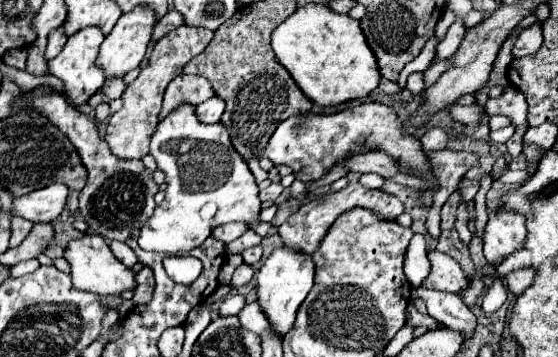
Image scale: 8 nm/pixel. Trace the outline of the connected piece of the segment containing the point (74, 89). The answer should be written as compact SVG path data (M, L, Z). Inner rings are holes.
M92 25L84 27L82 31L76 31L72 37L68 37L68 43L64 45L64 49L62 49L62 53L58 57L48 61L50 73L64 81L66 95L74 105L86 103L90 99L90 95L94 95L102 87L102 83L106 79L104 71L96 65L96 57L100 53L102 41L104 41L104 33L100 31L100 27L92 27Z

